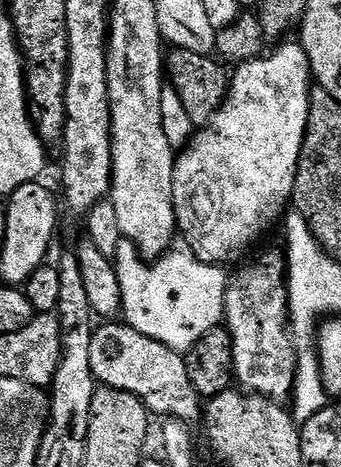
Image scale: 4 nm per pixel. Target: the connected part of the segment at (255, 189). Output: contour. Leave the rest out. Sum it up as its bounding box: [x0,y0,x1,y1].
[173,40,311,266]

